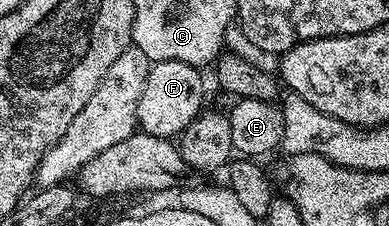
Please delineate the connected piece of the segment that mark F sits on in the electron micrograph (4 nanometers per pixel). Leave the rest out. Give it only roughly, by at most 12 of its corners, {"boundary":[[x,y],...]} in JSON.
{"boundary":[[152,63],[138,130],[174,140],[204,110],[200,68]]}

